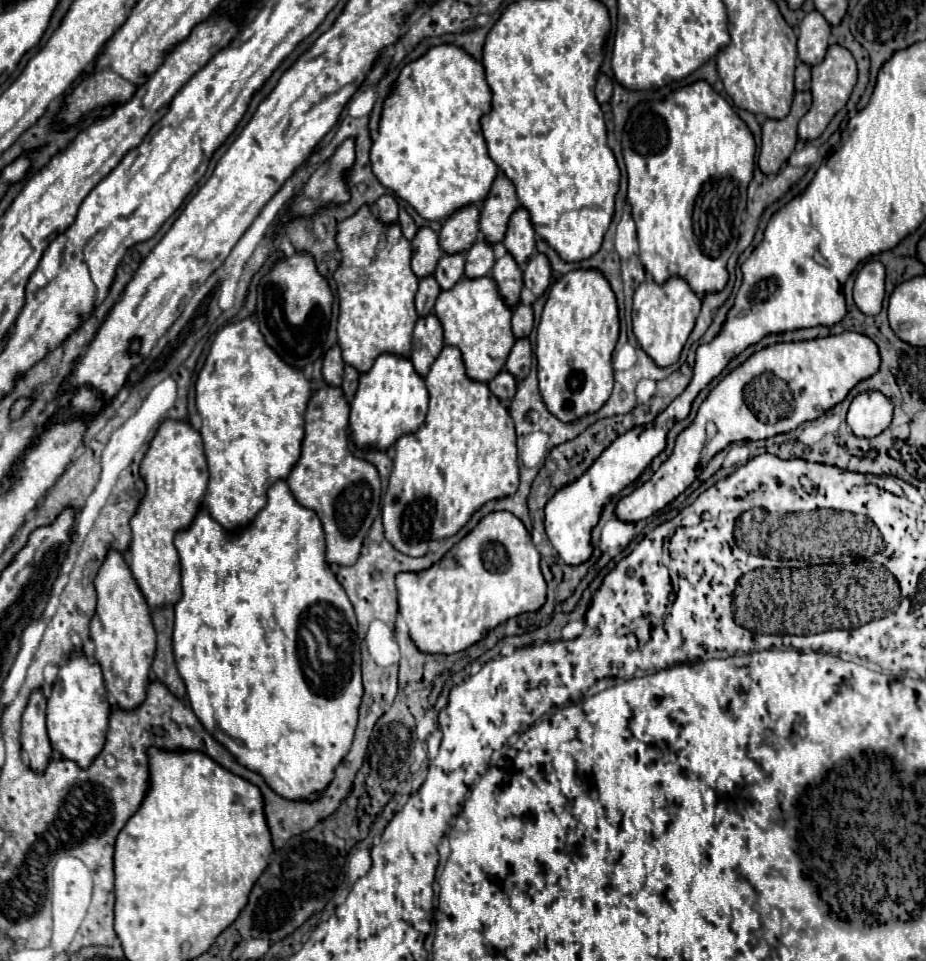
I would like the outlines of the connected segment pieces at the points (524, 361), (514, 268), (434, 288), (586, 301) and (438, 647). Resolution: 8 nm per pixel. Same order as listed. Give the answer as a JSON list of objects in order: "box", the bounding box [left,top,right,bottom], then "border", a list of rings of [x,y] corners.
[{"box":[505,339,531,381],"border":[[[527,339],[517,341],[515,347],[511,349],[505,371],[511,373],[517,381],[523,381],[529,375],[529,369],[531,369],[531,345]]]},{"box":[491,253,523,309],"border":[[[505,253],[501,259],[495,261],[495,265],[491,269],[491,277],[493,277],[497,291],[503,297],[505,305],[513,309],[519,303],[519,295],[521,295],[521,289],[523,289],[521,267],[513,261],[513,257],[509,253]]]},{"box":[415,277,441,317],"border":[[[425,277],[419,281],[419,289],[415,295],[415,307],[417,307],[417,315],[419,317],[427,317],[433,313],[435,307],[435,299],[441,293],[435,277]]]},{"box":[537,271,619,423],"border":[[[569,271],[553,283],[537,329],[537,377],[541,399],[551,415],[573,423],[599,411],[613,389],[611,353],[619,337],[615,293],[607,279],[591,271]]]},{"box":[397,511,547,655],"border":[[[507,511],[489,513],[479,525],[463,537],[437,565],[421,573],[399,573],[397,575],[399,613],[409,627],[411,641],[421,653],[429,655],[451,655],[465,651],[479,643],[491,629],[507,619],[521,613],[539,611],[545,603],[547,583],[539,569],[539,551],[535,549],[529,531],[515,515]]]}]

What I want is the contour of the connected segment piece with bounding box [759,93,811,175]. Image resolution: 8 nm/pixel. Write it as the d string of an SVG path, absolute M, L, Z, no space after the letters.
M795 93L791 113L781 119L767 119L763 123L763 141L759 153L759 169L765 175L775 175L787 163L789 155L797 143L797 125L799 119L809 111L811 95L809 93Z

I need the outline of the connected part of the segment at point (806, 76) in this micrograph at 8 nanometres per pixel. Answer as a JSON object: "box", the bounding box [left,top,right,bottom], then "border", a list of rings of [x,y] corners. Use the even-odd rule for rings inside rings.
{"box":[795,63,811,91],"border":[[[799,63],[795,71],[795,91],[809,91],[809,89],[811,89],[811,69],[805,63]]]}

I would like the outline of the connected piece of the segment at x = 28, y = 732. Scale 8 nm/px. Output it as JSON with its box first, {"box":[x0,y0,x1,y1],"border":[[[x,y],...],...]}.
{"box":[21,689,53,773],"border":[[[41,689],[31,693],[29,705],[23,713],[21,723],[21,745],[27,755],[29,767],[35,773],[43,773],[53,757],[53,749],[49,743],[47,727],[45,727],[45,697]]]}

